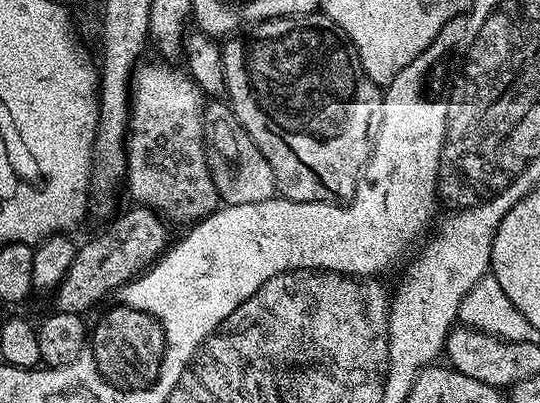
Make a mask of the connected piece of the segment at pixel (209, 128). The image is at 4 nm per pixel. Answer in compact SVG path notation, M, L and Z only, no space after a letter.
M215 99L204 108L203 140L207 142L209 171L213 175L213 183L217 187L219 200L223 205L261 203L276 196L273 167L269 167L265 155L257 151L257 143L249 139L245 127L241 127L230 104Z

